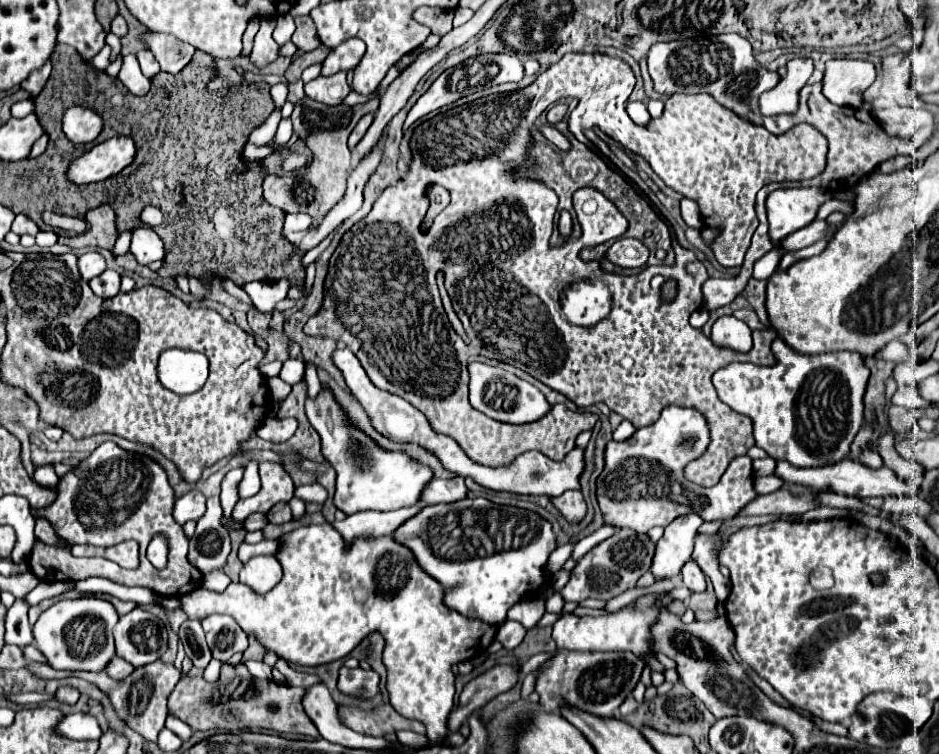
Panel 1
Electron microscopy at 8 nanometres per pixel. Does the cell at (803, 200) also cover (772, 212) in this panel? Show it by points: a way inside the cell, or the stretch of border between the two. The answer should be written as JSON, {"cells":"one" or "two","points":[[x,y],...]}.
{"cells":"one","points":[[796,211]]}

